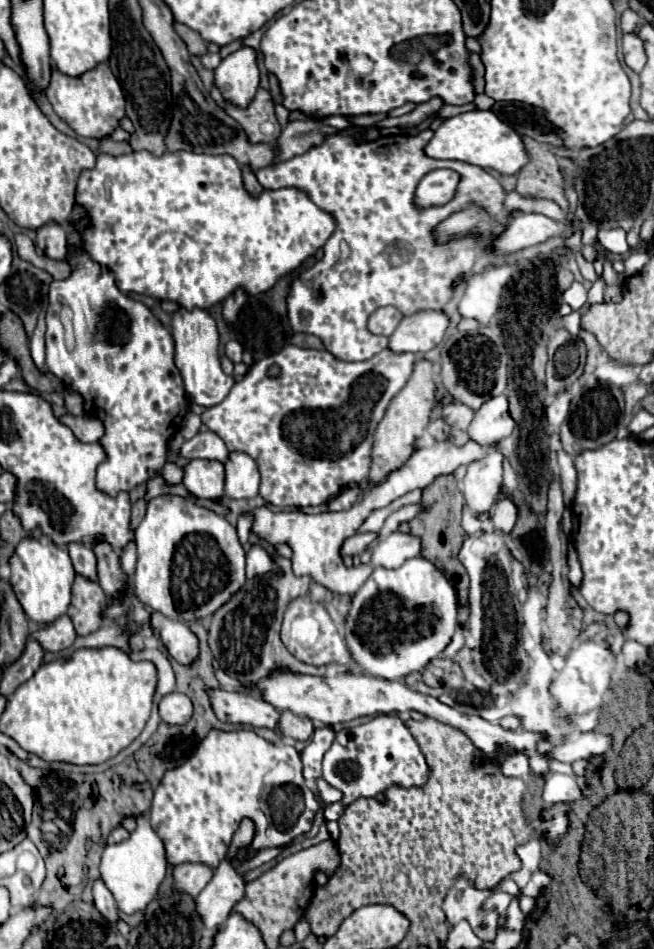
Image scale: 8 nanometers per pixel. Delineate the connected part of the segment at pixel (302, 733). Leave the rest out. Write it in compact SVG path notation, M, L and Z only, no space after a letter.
M281 712L281 722L277 732L281 732L283 736L291 736L295 740L309 740L313 730L315 730L313 720L305 716L297 716L293 712Z

